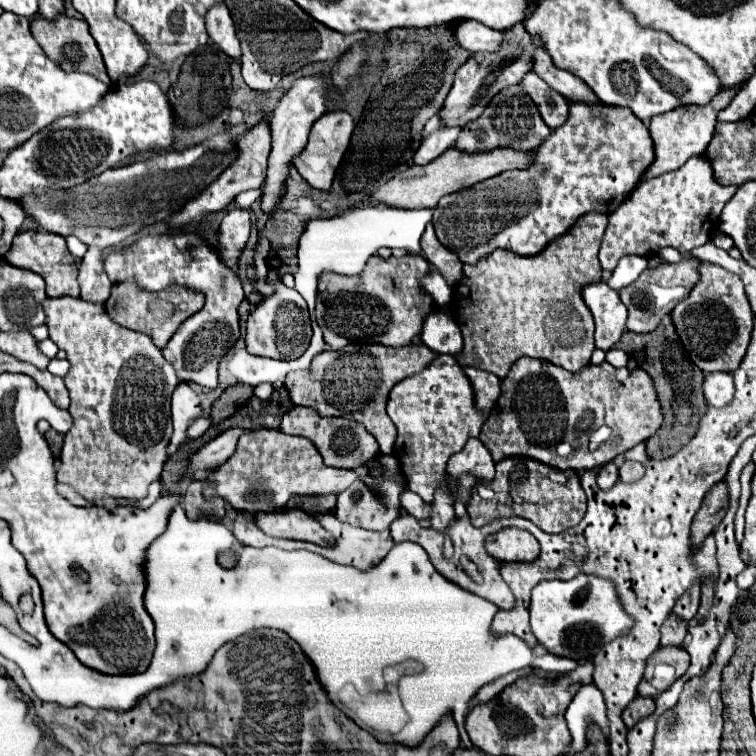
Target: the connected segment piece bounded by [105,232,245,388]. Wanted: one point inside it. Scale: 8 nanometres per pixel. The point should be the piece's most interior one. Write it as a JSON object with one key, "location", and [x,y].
{"location":[155,261]}

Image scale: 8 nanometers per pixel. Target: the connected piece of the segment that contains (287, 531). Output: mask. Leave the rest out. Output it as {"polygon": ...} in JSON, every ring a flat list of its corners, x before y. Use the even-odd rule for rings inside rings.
{"polygon":[[303,510,277,512,277,514,257,514,257,526,273,538,305,540,319,546,335,546,335,536,321,528,319,520,305,514]]}

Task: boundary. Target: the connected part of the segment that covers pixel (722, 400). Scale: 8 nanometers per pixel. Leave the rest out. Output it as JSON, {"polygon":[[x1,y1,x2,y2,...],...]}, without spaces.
{"polygon":[[711,372,705,376,705,398,711,406,715,408,723,408,733,400,735,394,735,384,733,384,733,376,725,374,725,372]]}

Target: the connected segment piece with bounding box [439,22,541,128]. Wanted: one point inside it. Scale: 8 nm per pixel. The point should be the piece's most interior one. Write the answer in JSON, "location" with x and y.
{"location":[483,75]}

